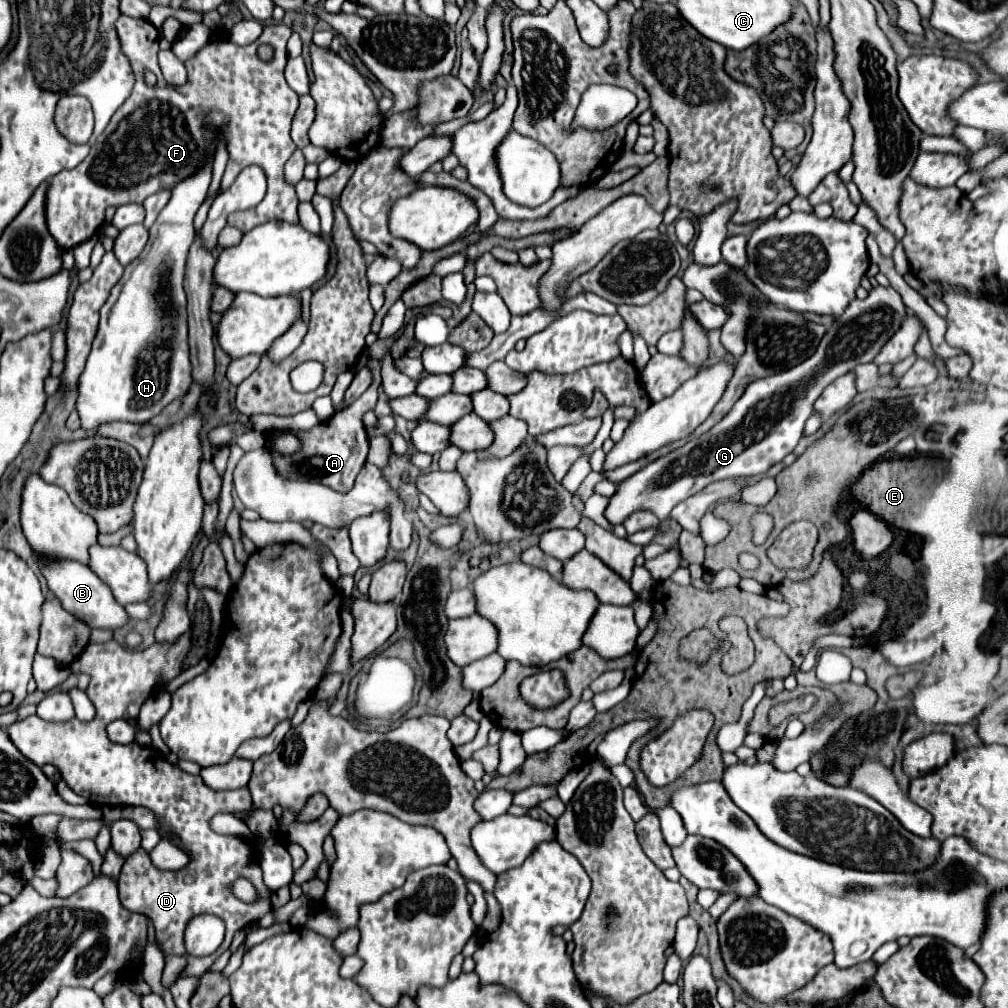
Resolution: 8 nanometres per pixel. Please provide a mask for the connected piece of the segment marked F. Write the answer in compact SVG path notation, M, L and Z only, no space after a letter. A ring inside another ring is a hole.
M120 15L116 31L120 47L136 71L136 87L92 145L88 157L74 169L60 171L50 181L46 223L58 245L62 249L74 249L88 241L104 223L106 207L142 203L148 195L164 187L172 189L180 179L190 177L204 161L206 153L200 119L206 123L212 121L218 133L224 129L228 131L230 159L222 177L222 187L228 187L246 165L262 167L268 179L266 199L262 199L258 207L232 213L228 225L240 231L250 231L256 225L276 219L276 175L282 175L286 159L296 149L290 139L290 125L298 107L298 95L284 79L288 59L286 41L292 35L292 29L284 23L272 23L246 47L226 39L206 45L186 61L188 81L180 87L168 85L163 77L158 63L160 33L148 19ZM260 43L274 47L276 53L270 63L258 59L256 49ZM145 70L156 75L156 87L144 83L142 71Z

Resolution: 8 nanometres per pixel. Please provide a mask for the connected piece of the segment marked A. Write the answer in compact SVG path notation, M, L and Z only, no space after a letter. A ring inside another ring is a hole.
M372 359L372 361L368 361L368 367L374 373L374 383L352 405L334 413L328 421L324 421L308 431L292 431L300 441L304 441L304 449L300 447L300 451L296 451L296 455L280 455L278 451L272 451L272 461L276 463L276 471L280 471L280 475L284 475L288 479L324 483L326 487L332 487L336 491L350 491L350 487L354 485L356 473L362 469L366 455L368 455L368 437L364 431L362 415L368 409L374 409L378 389L380 389L380 361Z

